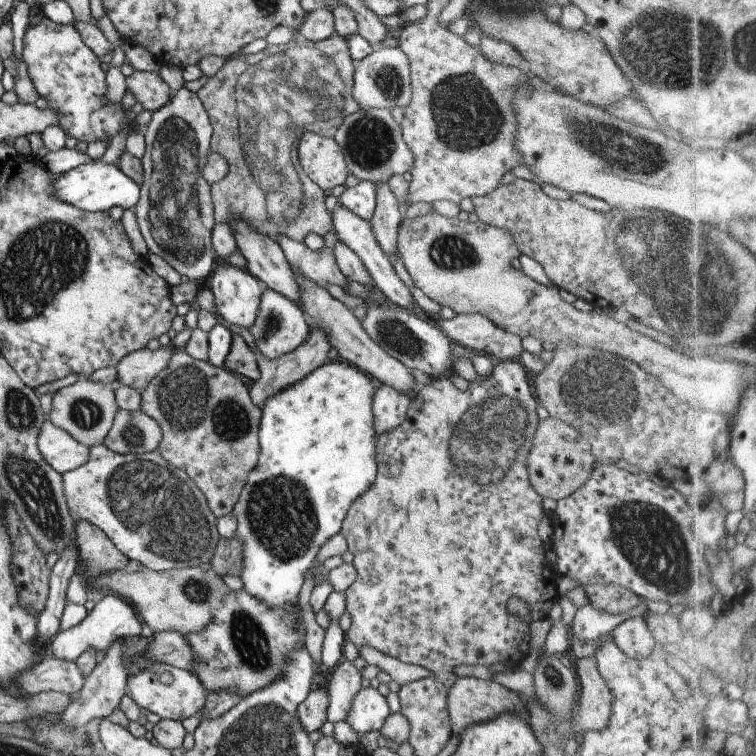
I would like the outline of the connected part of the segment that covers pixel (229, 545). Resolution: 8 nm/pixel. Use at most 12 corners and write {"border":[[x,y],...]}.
{"border":[[219,537],[209,565],[219,577],[241,574],[239,538]]}

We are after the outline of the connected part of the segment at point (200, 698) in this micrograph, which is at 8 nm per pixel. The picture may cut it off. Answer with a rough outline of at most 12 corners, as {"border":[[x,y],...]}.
{"border":[[166,663],[127,676],[125,696],[161,719],[203,710],[205,688]]}

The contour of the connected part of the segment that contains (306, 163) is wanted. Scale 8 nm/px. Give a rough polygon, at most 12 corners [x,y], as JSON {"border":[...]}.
{"border":[[305,131],[296,154],[321,190],[344,184],[345,159],[331,137]]}

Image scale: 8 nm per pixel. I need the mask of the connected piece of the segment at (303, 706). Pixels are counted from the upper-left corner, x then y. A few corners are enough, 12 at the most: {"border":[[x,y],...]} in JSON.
{"border":[[313,688],[297,706],[301,728],[310,734],[325,723],[326,692]]}

